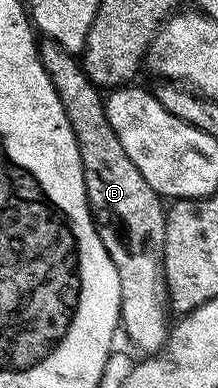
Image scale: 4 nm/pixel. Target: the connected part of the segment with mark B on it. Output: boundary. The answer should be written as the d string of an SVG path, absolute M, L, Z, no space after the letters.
M49 40L39 45L38 55L44 72L48 72L60 96L60 104L64 104L68 124L72 124L72 132L80 148L90 213L93 214L95 223L103 227L119 226L126 233L125 246L112 231L101 231L104 248L108 256L112 256L112 264L116 264L116 272L120 276L121 329L124 334L126 330L127 340L136 349L143 350L143 355L153 356L165 347L172 326L171 320L166 319L168 299L166 277L162 275L167 207L152 184L148 184L148 180L140 176L140 168L136 168L136 164L128 160L124 144L120 144L116 132L112 132L112 124L108 124L103 91L94 86L92 80L88 80L88 76L82 71L81 61L60 48L60 44Z

